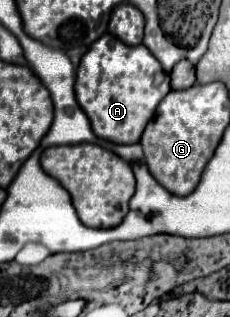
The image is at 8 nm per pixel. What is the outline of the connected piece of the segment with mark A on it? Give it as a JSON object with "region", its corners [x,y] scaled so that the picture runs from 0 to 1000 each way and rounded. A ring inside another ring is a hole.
{"region":[[[491,110],[422,123],[352,180],[326,256],[326,300],[378,356],[404,420],[483,451],[596,451],[700,312],[743,287],[735,237],[630,142],[561,148]]]}

